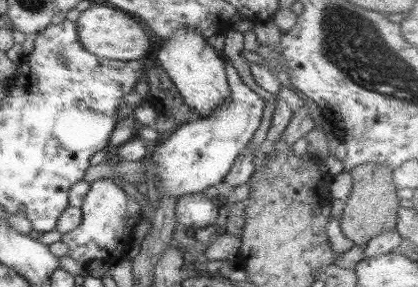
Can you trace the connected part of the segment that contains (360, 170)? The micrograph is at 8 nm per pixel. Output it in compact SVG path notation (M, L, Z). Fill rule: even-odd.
M361 164L353 166L349 172L352 175L353 185L345 200L345 206L340 214L339 229L341 235L347 238L354 246L366 244L370 238L394 230L398 198L396 188L390 183L390 170L385 164Z

